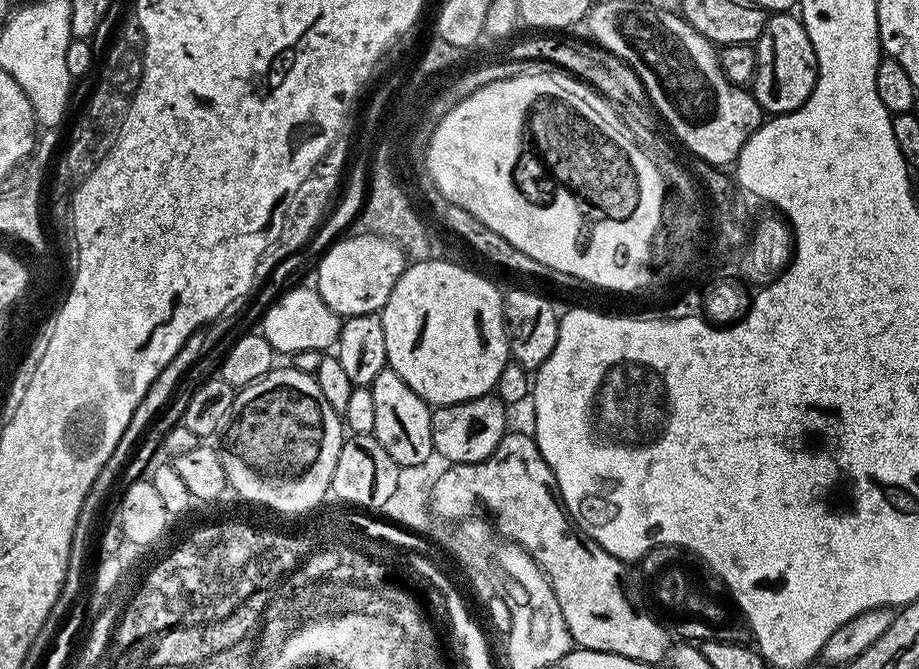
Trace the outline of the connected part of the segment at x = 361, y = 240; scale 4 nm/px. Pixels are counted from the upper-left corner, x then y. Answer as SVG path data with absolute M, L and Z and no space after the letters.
M355 235L330 245L316 268L316 293L341 318L379 313L406 267L404 252L392 240L384 236Z

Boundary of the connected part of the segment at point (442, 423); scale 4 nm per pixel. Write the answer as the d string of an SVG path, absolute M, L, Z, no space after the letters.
M495 394L437 407L430 422L433 453L448 460L444 462L449 465L482 462L487 456L494 454L498 442L502 442L505 432L509 431L507 411L509 409L504 401Z

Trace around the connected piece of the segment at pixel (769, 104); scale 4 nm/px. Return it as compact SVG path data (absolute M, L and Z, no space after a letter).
M769 15L754 47L756 73L750 91L760 107L768 114L791 112L794 108L802 107L816 85L816 55L799 15Z

